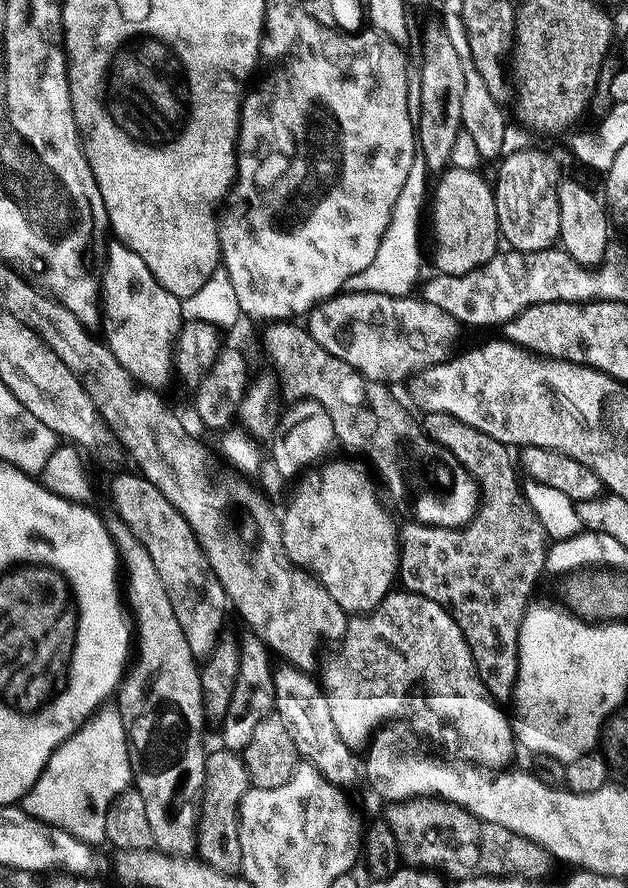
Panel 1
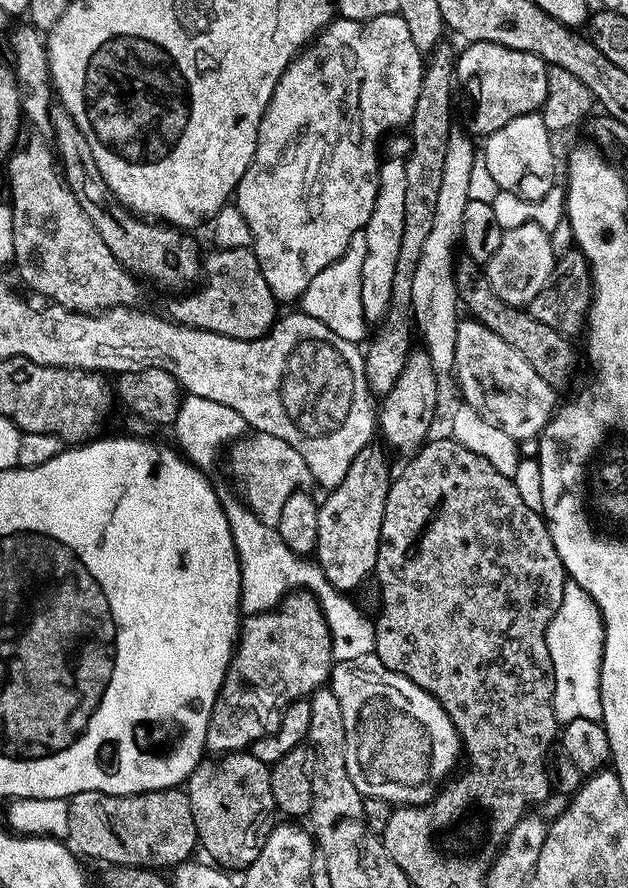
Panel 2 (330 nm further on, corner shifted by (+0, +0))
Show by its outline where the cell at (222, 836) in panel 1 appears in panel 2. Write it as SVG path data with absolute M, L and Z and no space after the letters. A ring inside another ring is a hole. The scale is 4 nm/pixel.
M248 750L205 759L192 771L186 791L194 810L199 847L208 851L207 859L211 863L225 870L247 870L258 858L278 820L271 777L271 767L258 762Z

